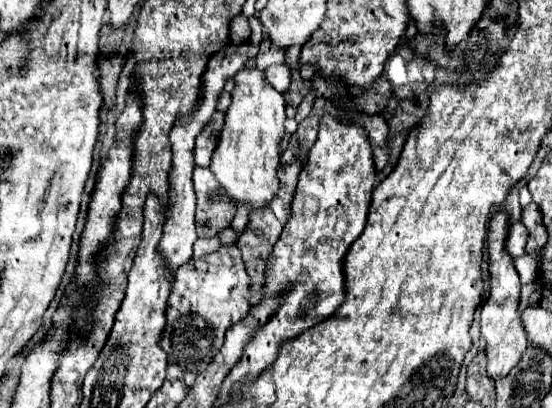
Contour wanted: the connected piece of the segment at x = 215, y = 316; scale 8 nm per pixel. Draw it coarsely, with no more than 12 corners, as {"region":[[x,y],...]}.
{"region":[[237,245],[177,269],[159,343],[193,387],[251,309]]}

